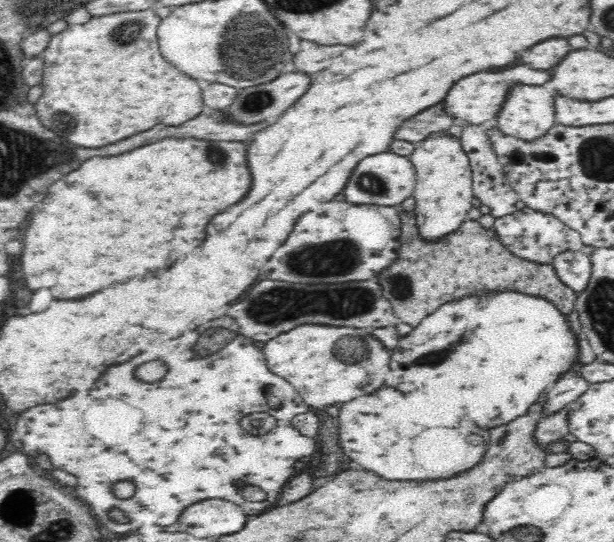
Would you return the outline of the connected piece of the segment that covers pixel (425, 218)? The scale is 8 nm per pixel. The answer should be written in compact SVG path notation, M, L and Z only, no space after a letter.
M432 134L414 148L409 161L414 165L417 175L412 196L415 200L416 224L421 236L435 240L454 233L468 218L474 199L470 159L460 138L452 134Z

